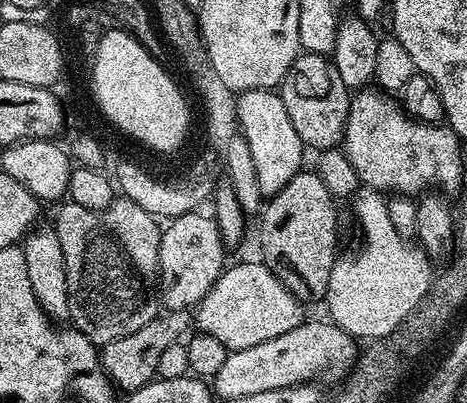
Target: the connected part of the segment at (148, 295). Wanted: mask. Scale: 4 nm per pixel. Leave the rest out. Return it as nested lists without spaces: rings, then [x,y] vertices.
[[[125,197],[115,198],[103,211],[84,209],[84,205],[69,201],[63,202],[59,207],[62,208],[52,220],[52,226],[60,237],[60,249],[64,249],[64,265],[68,269],[69,322],[77,330],[83,331],[95,345],[115,343],[128,333],[136,333],[140,325],[148,325],[148,321],[152,321],[160,313],[160,299],[156,288],[160,283],[158,254],[163,228],[159,220],[140,209],[136,201]]]

